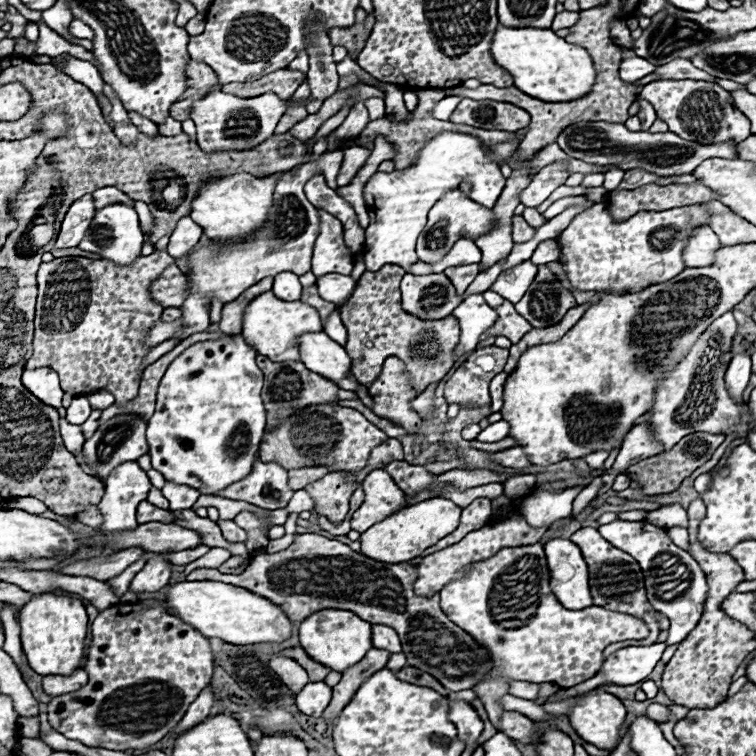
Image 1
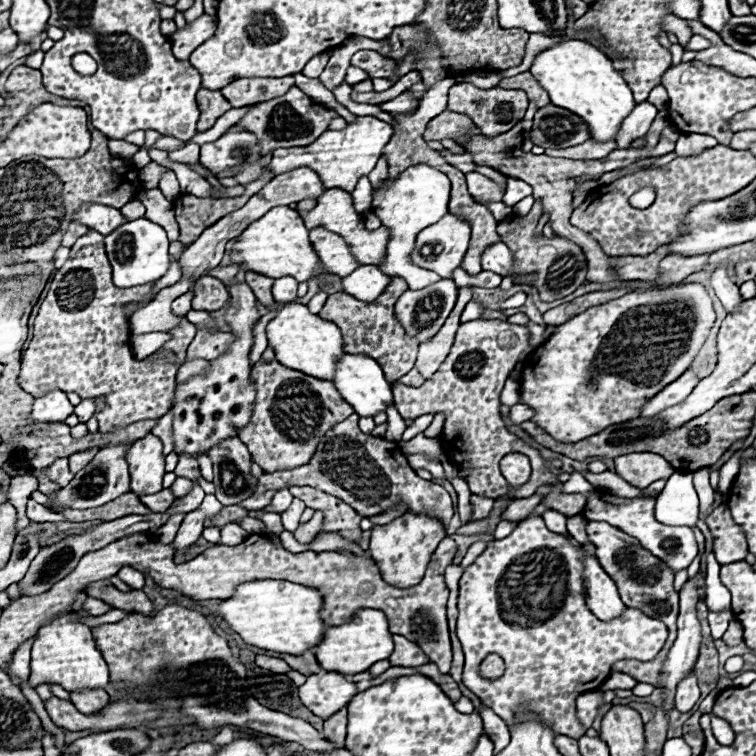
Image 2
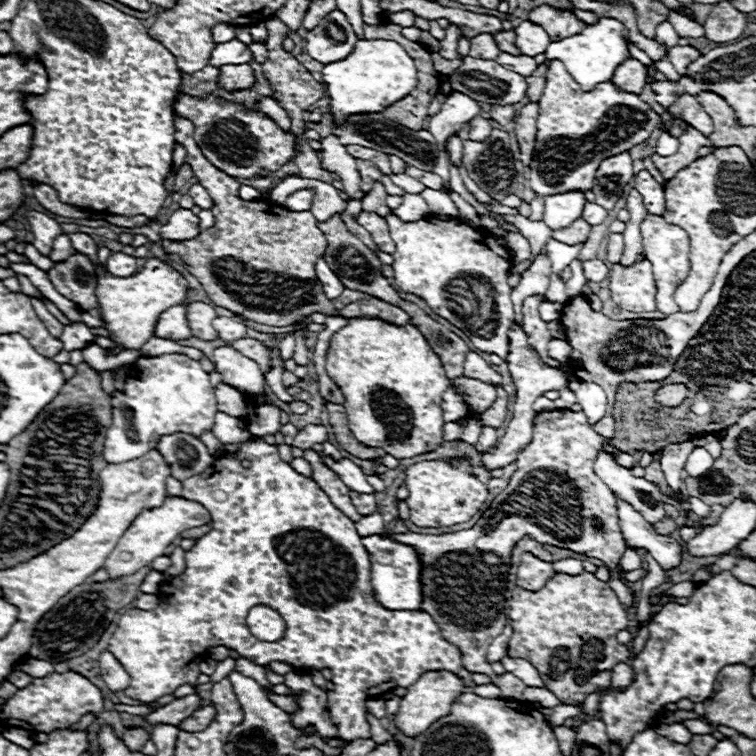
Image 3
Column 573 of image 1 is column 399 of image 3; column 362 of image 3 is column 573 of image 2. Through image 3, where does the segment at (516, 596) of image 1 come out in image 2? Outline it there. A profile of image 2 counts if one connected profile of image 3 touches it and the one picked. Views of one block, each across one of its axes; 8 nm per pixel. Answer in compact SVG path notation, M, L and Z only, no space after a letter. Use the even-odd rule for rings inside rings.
M536 516L536 518L528 518L528 520L522 520L518 524L518 528L502 538L502 540L492 540L486 550L464 570L462 578L460 578L460 596L458 596L458 638L464 646L464 654L466 654L466 664L464 664L464 674L462 674L462 684L472 690L484 706L490 706L490 710L494 710L508 726L512 726L516 722L516 714L518 712L524 712L526 716L530 718L538 718L538 722L542 722L544 726L550 726L556 734L564 734L564 736L570 736L570 738L580 738L586 734L586 730L580 726L580 722L576 720L576 698L584 692L592 692L592 690L598 690L604 680L610 676L610 666L616 662L616 660L652 660L664 646L666 638L668 638L668 628L660 622L660 620L654 620L650 616L646 616L644 612L636 610L636 608L626 608L618 618L610 620L610 622L602 622L598 620L584 604L584 596L582 596L582 550L578 550L576 546L570 544L570 538L568 536L562 536L562 534L554 534L550 532L542 518ZM488 654L498 654L504 664L506 664L506 672L504 676L500 676L498 680L484 680L480 678L478 674L478 666L482 662L482 658L486 658Z

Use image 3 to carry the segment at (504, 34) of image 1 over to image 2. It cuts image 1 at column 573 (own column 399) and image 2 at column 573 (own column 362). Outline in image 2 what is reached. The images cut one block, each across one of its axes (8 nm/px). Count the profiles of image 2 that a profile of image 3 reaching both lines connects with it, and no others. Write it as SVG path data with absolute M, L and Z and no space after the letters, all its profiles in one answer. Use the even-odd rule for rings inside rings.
M564 40L538 52L530 66L530 72L536 82L548 92L554 106L566 108L572 114L584 118L592 130L594 140L614 140L622 120L636 106L628 84L612 68L612 60L584 40Z

